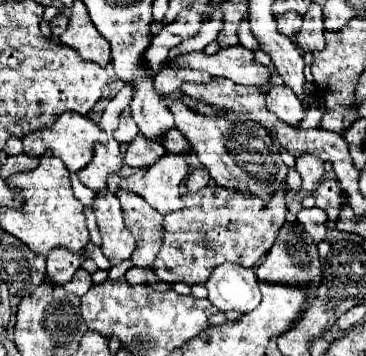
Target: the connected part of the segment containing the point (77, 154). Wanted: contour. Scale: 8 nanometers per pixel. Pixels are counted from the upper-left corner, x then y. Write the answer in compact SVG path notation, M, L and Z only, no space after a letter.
M66 111L64 115L60 115L52 123L52 127L46 127L42 131L30 133L30 135L26 135L22 139L24 153L28 157L36 157L38 159L38 157L42 157L46 153L52 153L54 157L62 159L64 165L68 167L68 171L72 171L72 173L84 169L92 161L96 145L106 145L106 143L108 143L108 137L106 137L106 133L96 123L92 123L88 117L82 117L78 113L70 113L70 111Z

